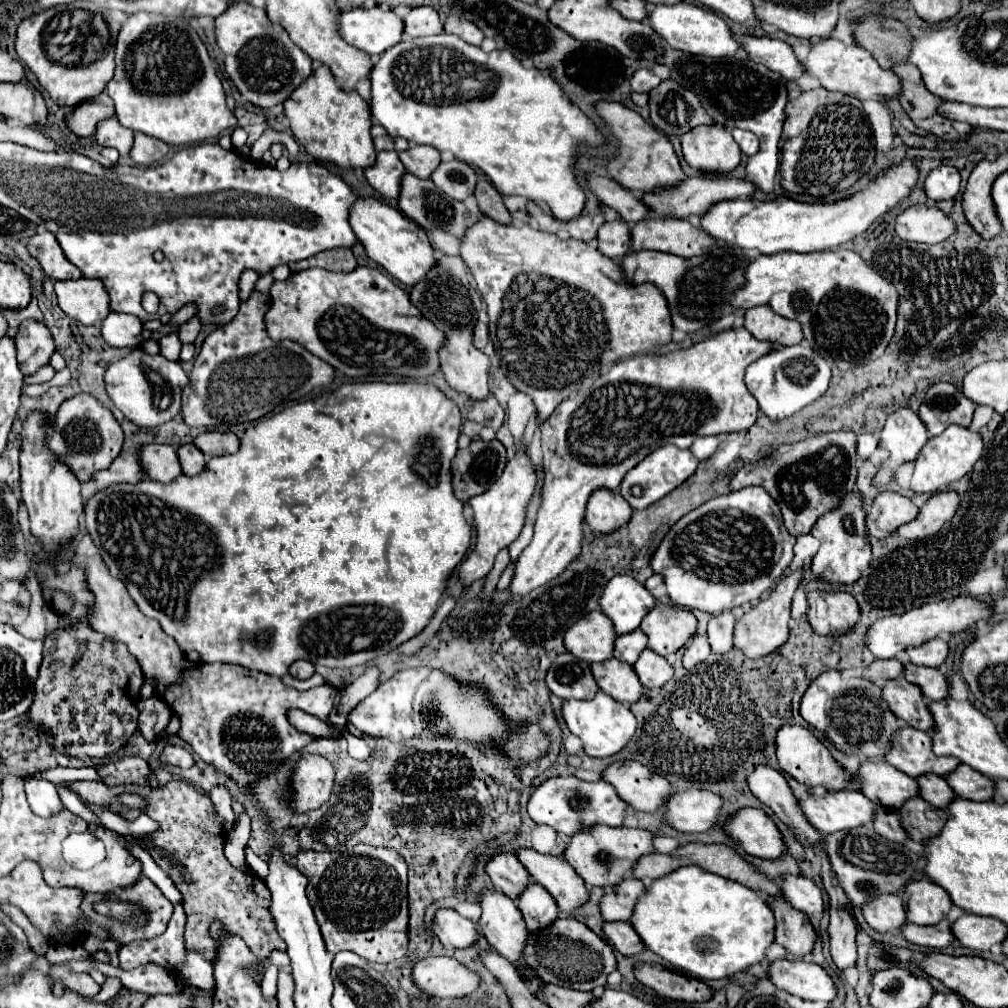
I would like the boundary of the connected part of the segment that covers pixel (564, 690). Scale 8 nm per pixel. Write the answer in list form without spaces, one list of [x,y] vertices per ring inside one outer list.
[[[559,655],[549,673],[547,673],[547,687],[553,695],[561,699],[593,699],[599,687],[593,679],[591,665],[587,661],[577,659],[575,655]]]

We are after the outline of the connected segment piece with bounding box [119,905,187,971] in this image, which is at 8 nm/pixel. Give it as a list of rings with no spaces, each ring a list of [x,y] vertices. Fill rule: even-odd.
[[[175,905],[173,917],[167,925],[167,931],[157,939],[141,939],[137,943],[129,943],[119,951],[121,969],[133,969],[145,963],[157,963],[169,971],[177,971],[185,961],[185,931],[187,915],[181,905]]]

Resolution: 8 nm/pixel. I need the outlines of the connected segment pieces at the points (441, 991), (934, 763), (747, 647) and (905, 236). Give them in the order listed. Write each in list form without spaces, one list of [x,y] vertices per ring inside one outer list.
[[[427,957],[427,959],[419,961],[413,969],[413,979],[423,991],[427,991],[429,995],[437,995],[441,999],[449,997],[449,995],[453,995],[453,997],[471,995],[481,983],[481,979],[475,971],[471,971],[469,967],[461,965],[459,961],[455,961],[451,957]]]
[[[913,727],[899,729],[893,737],[893,747],[885,755],[885,761],[899,771],[905,771],[909,777],[919,777],[923,773],[949,775],[961,763],[955,757],[937,757],[931,747],[931,735],[925,731],[917,731]]]
[[[797,571],[793,575],[783,577],[777,587],[771,591],[767,601],[759,601],[755,607],[751,607],[737,623],[735,623],[735,635],[733,635],[733,647],[743,651],[745,657],[749,659],[757,659],[757,657],[765,657],[773,651],[777,651],[781,645],[787,643],[789,637],[789,613],[791,613],[791,601],[793,601],[793,593],[799,587],[801,581],[801,573]]]
[[[913,205],[905,209],[895,223],[895,231],[903,241],[915,243],[943,243],[955,233],[955,223],[937,207]]]

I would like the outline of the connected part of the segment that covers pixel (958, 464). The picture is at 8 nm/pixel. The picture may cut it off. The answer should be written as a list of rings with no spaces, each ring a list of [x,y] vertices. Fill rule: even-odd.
[[[949,425],[941,435],[933,437],[921,449],[921,453],[915,461],[913,477],[911,477],[911,491],[929,493],[929,495],[943,491],[949,483],[961,479],[963,475],[967,475],[973,469],[975,461],[981,457],[981,451],[983,451],[983,441],[977,433],[973,433],[971,429],[965,429],[965,427]]]

